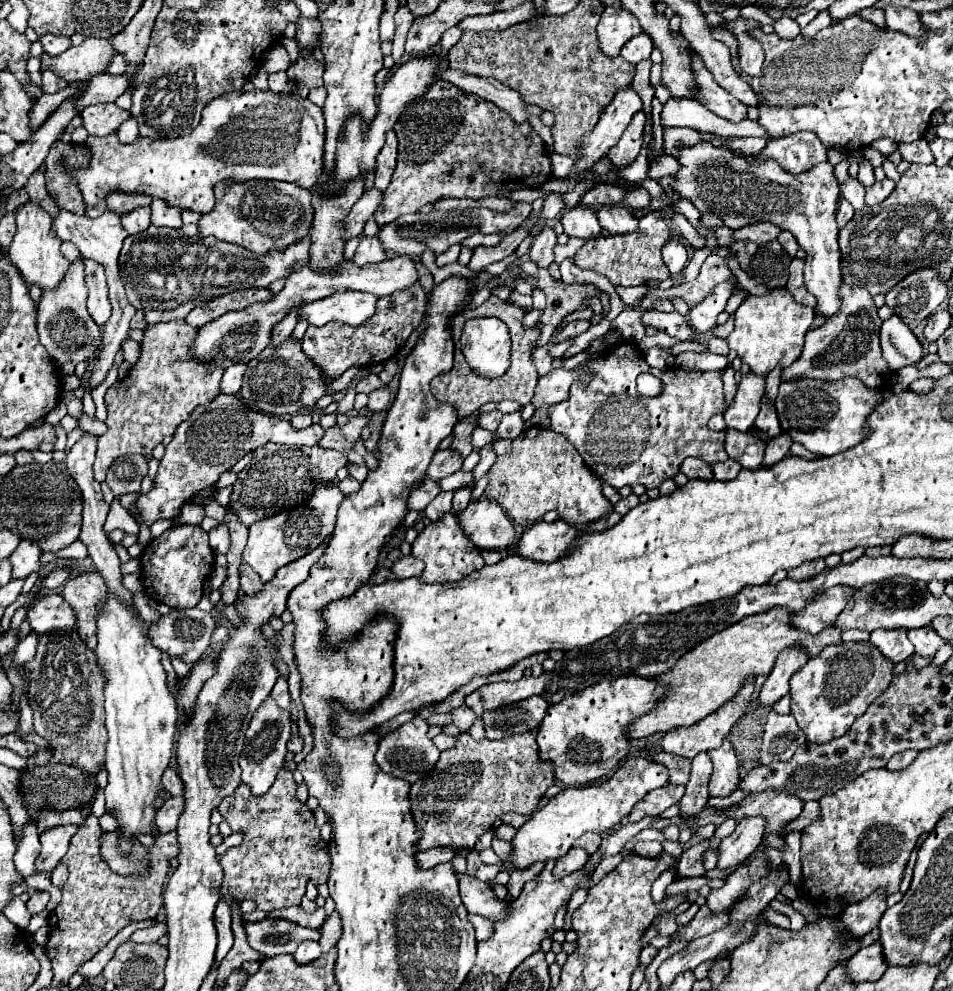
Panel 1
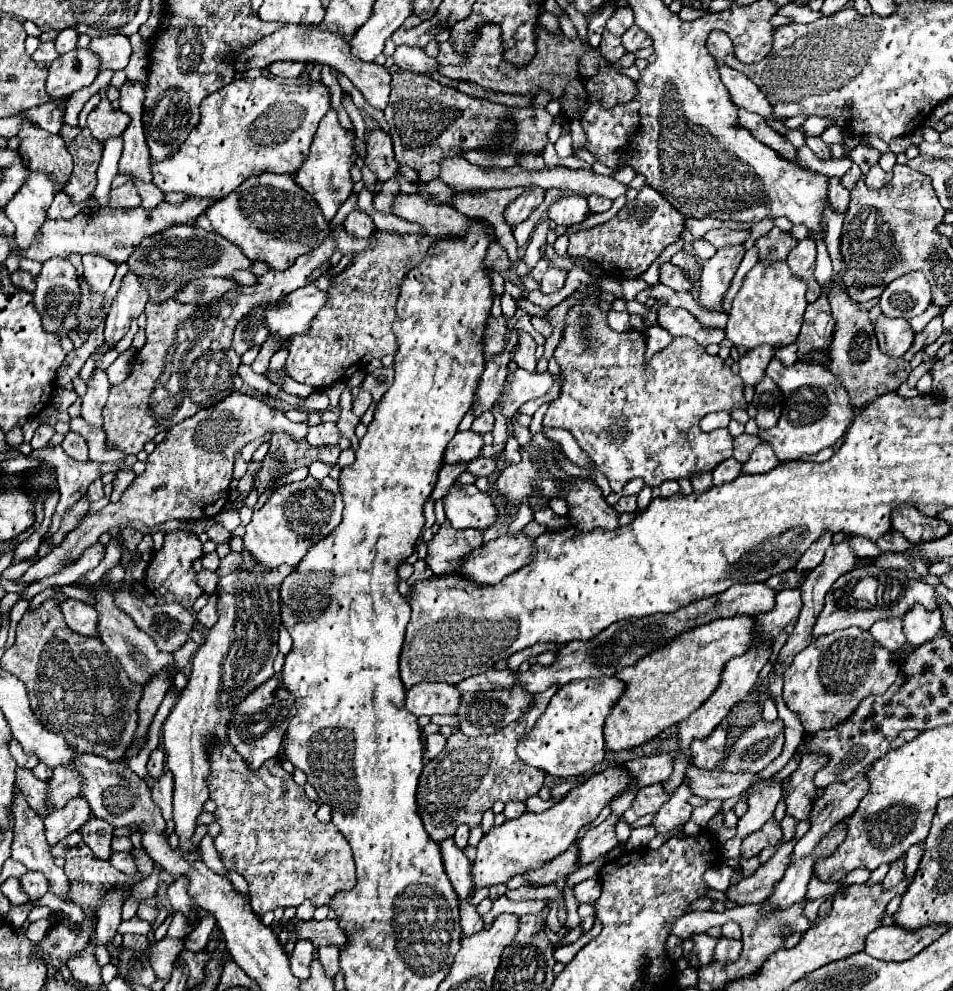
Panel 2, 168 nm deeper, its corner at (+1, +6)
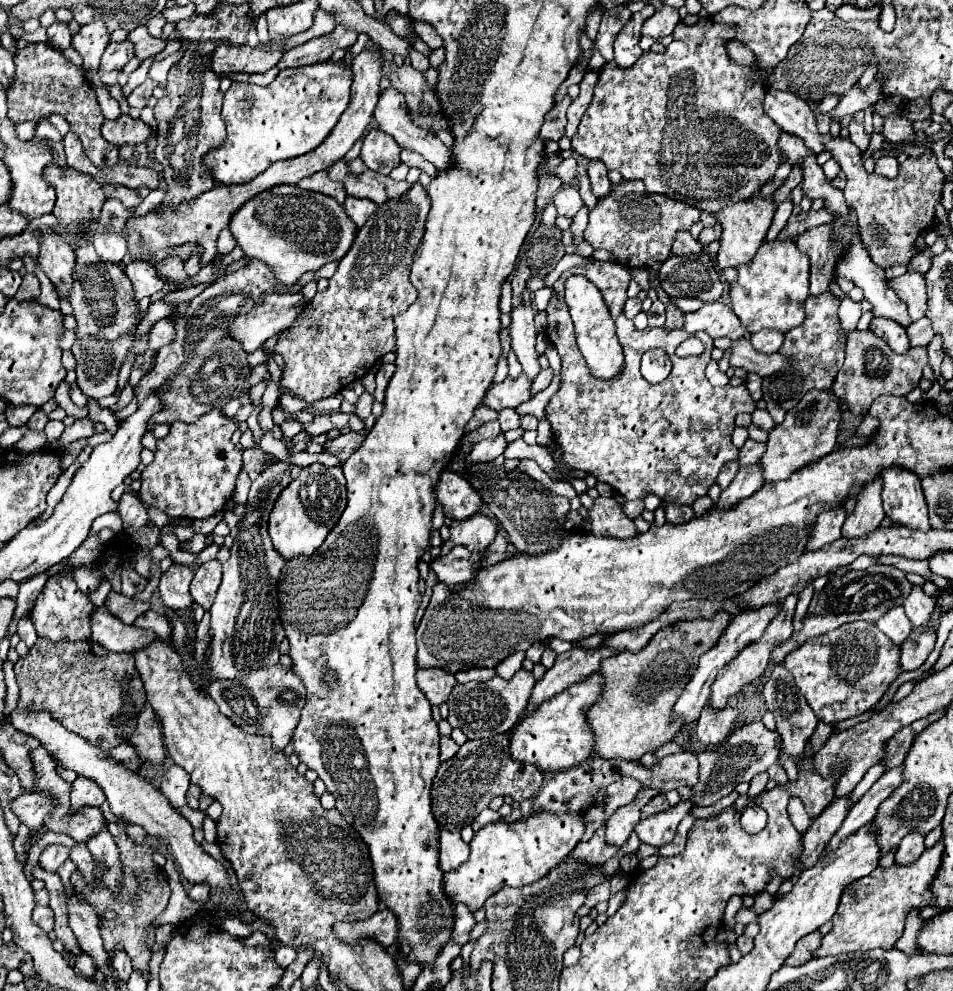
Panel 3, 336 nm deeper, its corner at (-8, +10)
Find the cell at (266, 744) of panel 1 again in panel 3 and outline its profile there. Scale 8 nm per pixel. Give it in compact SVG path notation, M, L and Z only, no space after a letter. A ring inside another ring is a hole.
M281 664L259 668L249 676L241 676L237 680L215 680L203 684L203 690L215 700L219 710L247 734L263 734L271 736L271 744L275 750L283 750L293 734L295 724L299 722L299 714L305 706L305 686L293 674L291 668L283 668Z

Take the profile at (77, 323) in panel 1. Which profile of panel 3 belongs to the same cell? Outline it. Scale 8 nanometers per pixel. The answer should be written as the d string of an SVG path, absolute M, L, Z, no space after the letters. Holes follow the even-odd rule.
M47 226L47 232L41 234L41 252L37 260L53 282L55 292L63 298L69 298L75 268L75 252L69 242Z

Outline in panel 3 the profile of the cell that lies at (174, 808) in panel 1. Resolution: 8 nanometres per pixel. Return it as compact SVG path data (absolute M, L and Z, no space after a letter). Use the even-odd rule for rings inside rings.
M171 766L161 782L161 792L171 802L173 808L181 808L187 804L187 790L189 790L189 774L181 766Z

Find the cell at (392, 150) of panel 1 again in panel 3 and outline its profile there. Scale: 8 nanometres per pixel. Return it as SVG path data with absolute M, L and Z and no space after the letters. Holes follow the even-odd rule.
M369 130L369 134L363 138L361 160L367 164L369 170L389 174L395 166L401 164L399 152L401 148L399 144L395 144L395 140L391 140L391 136L379 130Z

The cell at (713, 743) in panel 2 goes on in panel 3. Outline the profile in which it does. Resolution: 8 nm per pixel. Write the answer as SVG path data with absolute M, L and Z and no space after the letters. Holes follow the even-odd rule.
M705 706L697 720L697 726L695 726L695 732L697 732L701 744L705 744L709 748L721 744L729 736L735 718L737 718L737 712L731 706L719 710L719 712L713 712L709 706Z

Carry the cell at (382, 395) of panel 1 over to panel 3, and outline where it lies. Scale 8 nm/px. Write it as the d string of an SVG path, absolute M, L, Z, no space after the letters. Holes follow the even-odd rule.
M363 392L361 396L359 396L359 400L357 400L357 408L355 408L355 414L359 416L359 418L367 418L367 416L371 416L371 406L373 406L373 394L369 394L369 392Z

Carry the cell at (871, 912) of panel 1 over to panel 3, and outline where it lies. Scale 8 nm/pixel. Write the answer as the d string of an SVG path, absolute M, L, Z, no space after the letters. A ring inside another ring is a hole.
M919 832L907 834L907 836L901 840L901 844L899 844L897 852L895 852L895 862L897 862L897 864L911 864L911 862L915 862L915 860L921 856L921 852L925 850L923 838L925 838L925 836L919 834Z

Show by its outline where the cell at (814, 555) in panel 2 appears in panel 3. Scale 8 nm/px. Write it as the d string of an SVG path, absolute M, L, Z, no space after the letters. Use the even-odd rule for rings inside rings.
M837 508L837 510L827 510L821 512L813 530L813 536L807 544L807 550L819 550L825 544L831 544L835 540L841 538L841 526L845 522L845 510Z

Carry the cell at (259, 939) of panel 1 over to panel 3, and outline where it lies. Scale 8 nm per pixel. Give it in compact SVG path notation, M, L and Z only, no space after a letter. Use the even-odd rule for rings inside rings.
M383 910L383 912L375 912L375 916L367 920L335 924L333 932L335 936L339 936L339 940L345 940L345 944L355 944L355 940L371 938L371 940L379 940L379 944L383 946L391 946L397 938L397 920L393 912Z

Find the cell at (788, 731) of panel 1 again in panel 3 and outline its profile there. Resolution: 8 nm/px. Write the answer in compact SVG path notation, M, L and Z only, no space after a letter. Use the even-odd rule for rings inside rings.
M751 722L751 724L745 724L737 730L733 730L729 740L721 742L713 750L705 750L705 752L697 754L699 764L701 764L701 770L699 770L701 782L697 786L693 786L691 802L695 806L711 806L719 798L731 794L735 784L751 782L753 776L767 772L767 768L771 764L775 764L779 758L779 746L781 746L781 740L779 740L777 730L767 730L763 722Z

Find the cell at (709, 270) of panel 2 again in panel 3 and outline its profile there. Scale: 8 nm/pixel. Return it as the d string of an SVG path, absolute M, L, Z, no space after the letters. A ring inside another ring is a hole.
M755 194L751 200L733 204L729 208L721 210L719 214L715 214L723 226L723 236L719 240L721 248L717 252L717 264L721 270L737 268L737 264L747 264L747 260L753 260L757 248L763 244L763 238L771 226L773 214L775 214L775 208L773 208L771 196L763 198L761 194Z

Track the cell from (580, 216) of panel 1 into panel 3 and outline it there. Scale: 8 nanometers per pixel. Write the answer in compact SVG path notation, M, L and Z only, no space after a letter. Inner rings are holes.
M563 186L561 192L557 192L553 202L555 202L557 214L567 216L567 218L573 218L583 208L583 200L579 196L577 186Z

